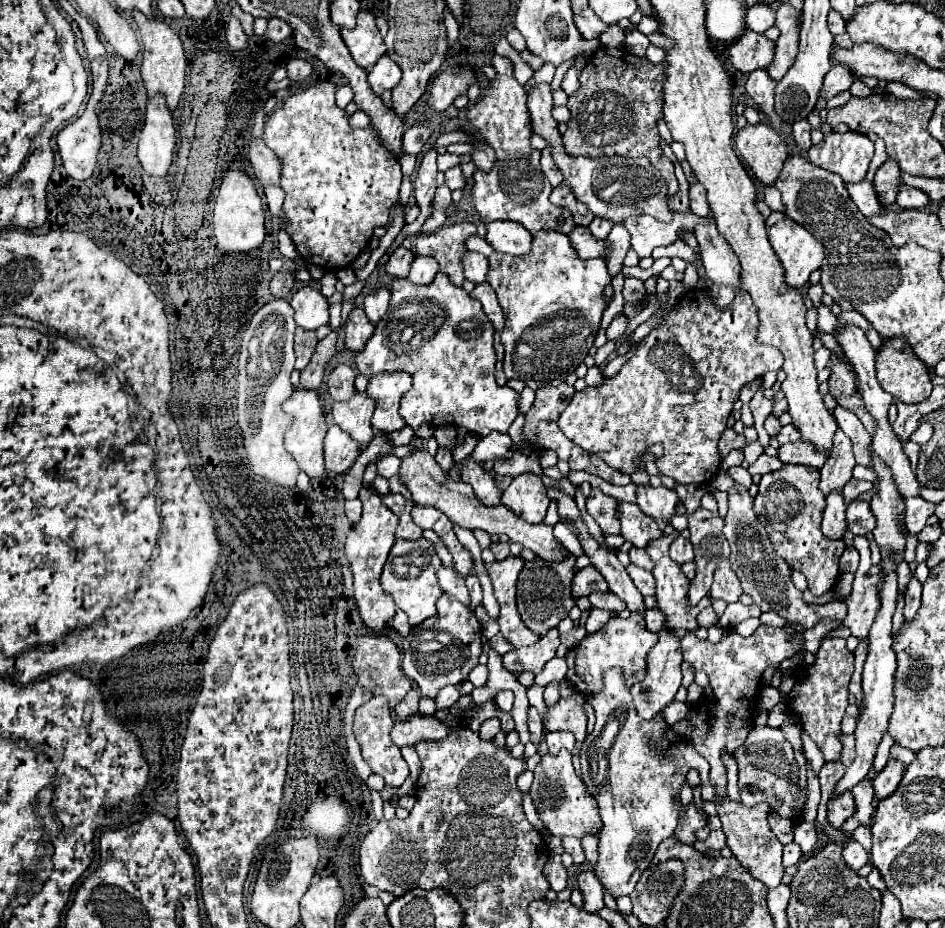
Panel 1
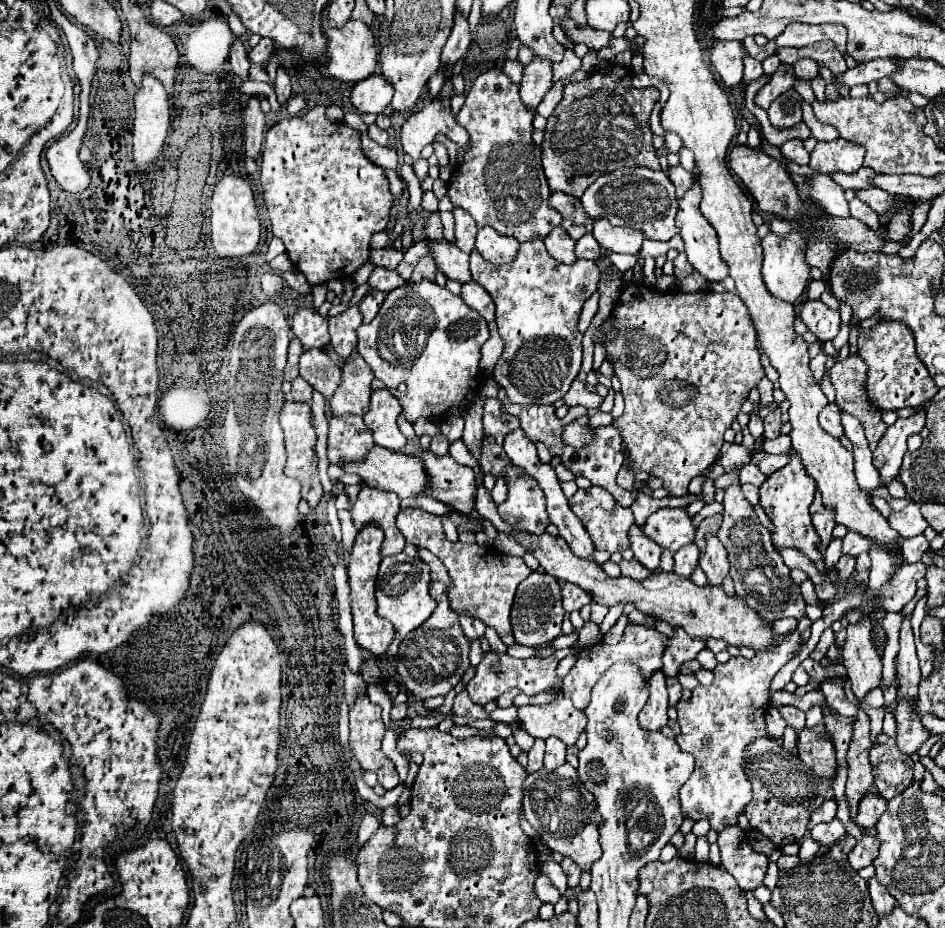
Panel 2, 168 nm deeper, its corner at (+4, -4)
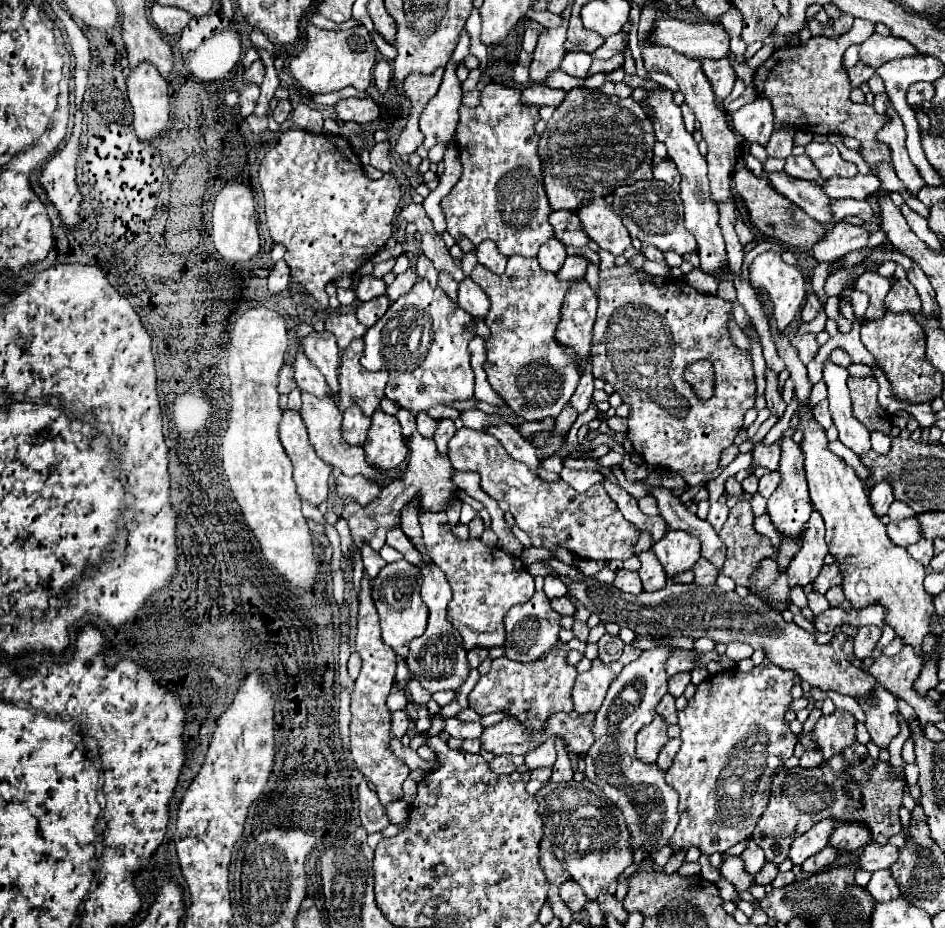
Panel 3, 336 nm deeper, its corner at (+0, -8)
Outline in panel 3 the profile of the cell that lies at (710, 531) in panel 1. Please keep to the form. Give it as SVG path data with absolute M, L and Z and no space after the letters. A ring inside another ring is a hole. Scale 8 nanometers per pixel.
M711 502L711 510L707 514L707 522L719 532L727 520L727 514L729 514L729 508L725 504L719 504L719 502Z

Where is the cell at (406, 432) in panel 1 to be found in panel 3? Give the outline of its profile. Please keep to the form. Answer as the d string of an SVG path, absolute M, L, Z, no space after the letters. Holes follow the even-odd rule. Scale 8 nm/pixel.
M347 408L343 412L343 438L353 446L363 446L371 418L363 416L361 408Z

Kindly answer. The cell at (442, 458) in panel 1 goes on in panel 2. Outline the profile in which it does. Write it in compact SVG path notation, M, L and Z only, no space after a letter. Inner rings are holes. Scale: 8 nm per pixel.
M443 434L431 438L431 452L435 456L445 456L447 454L447 448L449 448L449 442L447 442L447 438Z

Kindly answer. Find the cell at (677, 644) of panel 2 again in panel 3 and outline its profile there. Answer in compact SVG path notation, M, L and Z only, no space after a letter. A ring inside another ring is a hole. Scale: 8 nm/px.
M689 672L671 676L671 678L669 678L669 694L671 694L673 698L679 698L679 696L685 692L685 688L687 688L689 682L691 682L691 674L689 674Z

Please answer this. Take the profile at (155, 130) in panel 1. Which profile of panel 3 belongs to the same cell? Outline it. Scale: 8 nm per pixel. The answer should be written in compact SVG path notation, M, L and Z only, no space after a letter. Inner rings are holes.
M141 62L127 76L127 94L133 108L133 128L139 140L149 142L169 124L167 82L153 64Z

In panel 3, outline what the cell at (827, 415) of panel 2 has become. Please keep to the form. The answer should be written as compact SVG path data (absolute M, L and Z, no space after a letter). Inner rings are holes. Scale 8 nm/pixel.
M827 400L819 402L817 406L813 406L813 418L815 418L817 424L821 424L821 428L825 428L825 430L833 424L831 414L829 414L829 410L827 410Z

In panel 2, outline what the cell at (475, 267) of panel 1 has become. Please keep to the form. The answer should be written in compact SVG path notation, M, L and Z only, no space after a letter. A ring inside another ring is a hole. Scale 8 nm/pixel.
M435 242L431 246L433 250L433 258L439 264L439 268L445 272L445 276L449 280L457 280L461 284L471 282L471 272L469 272L469 254L459 250L457 246L447 246L447 244L439 244Z

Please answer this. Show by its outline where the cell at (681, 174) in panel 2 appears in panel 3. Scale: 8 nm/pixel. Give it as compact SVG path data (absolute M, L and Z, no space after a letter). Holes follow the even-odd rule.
M661 160L661 162L653 162L653 176L657 180L663 180L667 182L671 188L679 190L679 182L681 182L681 176L675 168L675 164L671 160Z

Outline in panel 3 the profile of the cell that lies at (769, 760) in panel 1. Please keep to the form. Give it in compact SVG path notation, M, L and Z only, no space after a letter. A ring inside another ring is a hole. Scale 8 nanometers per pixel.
M853 744L849 746L843 756L833 756L827 764L803 770L803 774L785 774L783 770L773 778L773 794L769 798L769 806L761 820L757 822L757 828L753 832L753 840L757 846L763 848L765 860L773 864L781 864L787 858L791 842L813 828L813 824L833 818L835 822L859 822L869 828L871 840L877 844L887 844L891 836L901 832L901 822L899 822L899 808L903 806L903 794L905 794L905 780L903 776L893 776L893 766L879 758L871 758L867 748L863 744ZM847 776L852 776L855 780L847 780ZM817 810L817 812L815 812Z

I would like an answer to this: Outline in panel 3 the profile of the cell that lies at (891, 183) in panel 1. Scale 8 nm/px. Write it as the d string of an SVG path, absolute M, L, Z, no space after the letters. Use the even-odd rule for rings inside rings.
M839 222L825 232L821 242L813 246L813 258L817 262L835 262L849 252L865 248L867 240L869 234L863 226L851 226L847 222Z

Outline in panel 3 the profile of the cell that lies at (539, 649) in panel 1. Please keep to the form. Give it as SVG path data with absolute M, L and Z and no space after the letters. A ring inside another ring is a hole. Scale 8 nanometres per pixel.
M553 648L539 660L519 664L505 656L493 660L491 672L487 676L481 676L477 686L469 694L469 708L473 708L477 714L485 716L491 712L507 712L509 716L521 720L521 724L527 726L527 730L537 732L539 728L545 728L549 716L557 712L571 712L571 688L575 682L577 670L575 666L567 664L567 650Z

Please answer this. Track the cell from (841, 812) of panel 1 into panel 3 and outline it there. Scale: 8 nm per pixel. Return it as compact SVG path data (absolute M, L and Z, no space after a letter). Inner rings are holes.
M827 846L827 848L823 848L819 854L811 856L809 860L805 860L805 862L801 864L801 870L807 872L807 874L823 872L825 868L829 868L829 866L835 862L835 858L837 858L837 850L835 850L833 846Z

